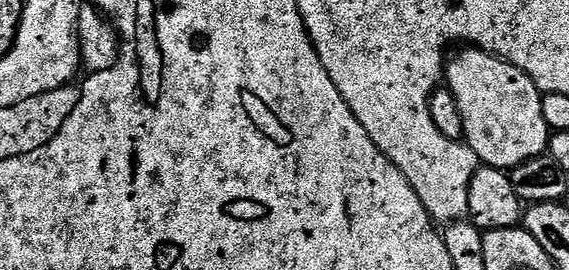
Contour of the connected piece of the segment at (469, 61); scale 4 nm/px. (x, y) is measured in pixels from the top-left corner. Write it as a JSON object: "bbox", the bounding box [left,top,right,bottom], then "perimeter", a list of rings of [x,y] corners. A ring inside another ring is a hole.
{"bbox":[444,47,552,171],"perimeter":[[[466,47],[458,58],[449,62],[444,77],[448,88],[454,94],[456,103],[460,107],[462,121],[465,123],[465,144],[478,157],[483,166],[513,171],[518,166],[531,161],[534,157],[541,157],[547,152],[552,136],[550,125],[544,119],[542,106],[543,93],[536,87],[533,79],[523,71],[520,65],[513,65],[503,57],[485,53],[482,49]]]}

